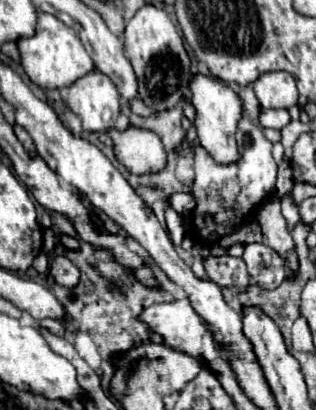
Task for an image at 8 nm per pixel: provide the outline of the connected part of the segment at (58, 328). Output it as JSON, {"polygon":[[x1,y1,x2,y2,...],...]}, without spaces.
{"polygon":[[42,319,40,321,40,327,44,327,44,329,48,329,52,335,58,335,58,337,62,337,64,335,64,323,60,323,60,321,56,321,56,319]]}

